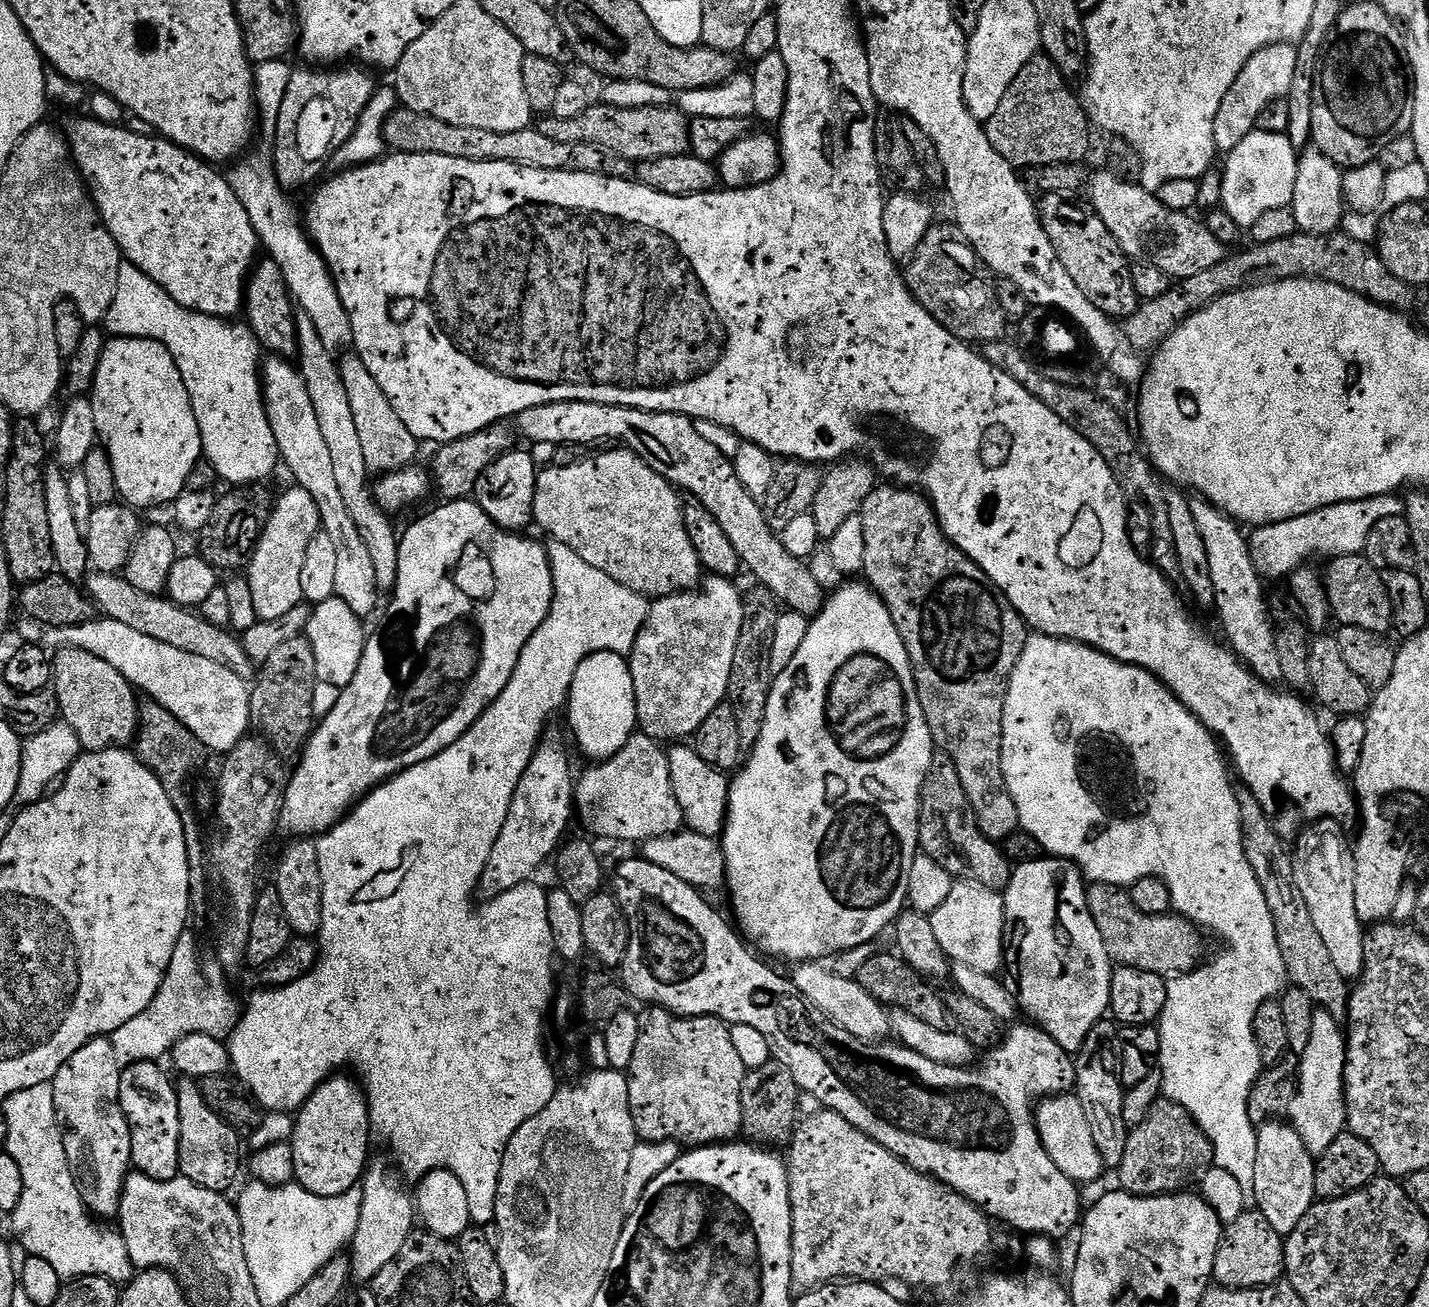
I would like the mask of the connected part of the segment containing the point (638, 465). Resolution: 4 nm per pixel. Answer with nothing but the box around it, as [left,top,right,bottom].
[532,446,702,598]

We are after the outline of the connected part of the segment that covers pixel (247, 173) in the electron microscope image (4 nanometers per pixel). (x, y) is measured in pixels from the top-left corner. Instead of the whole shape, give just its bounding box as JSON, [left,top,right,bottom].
[228,151,353,354]

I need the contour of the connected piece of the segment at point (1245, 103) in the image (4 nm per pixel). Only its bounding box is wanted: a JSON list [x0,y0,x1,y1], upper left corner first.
[1214,43,1300,153]

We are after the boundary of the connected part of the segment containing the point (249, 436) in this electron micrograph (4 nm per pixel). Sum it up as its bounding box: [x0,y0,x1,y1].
[102,262,278,486]

